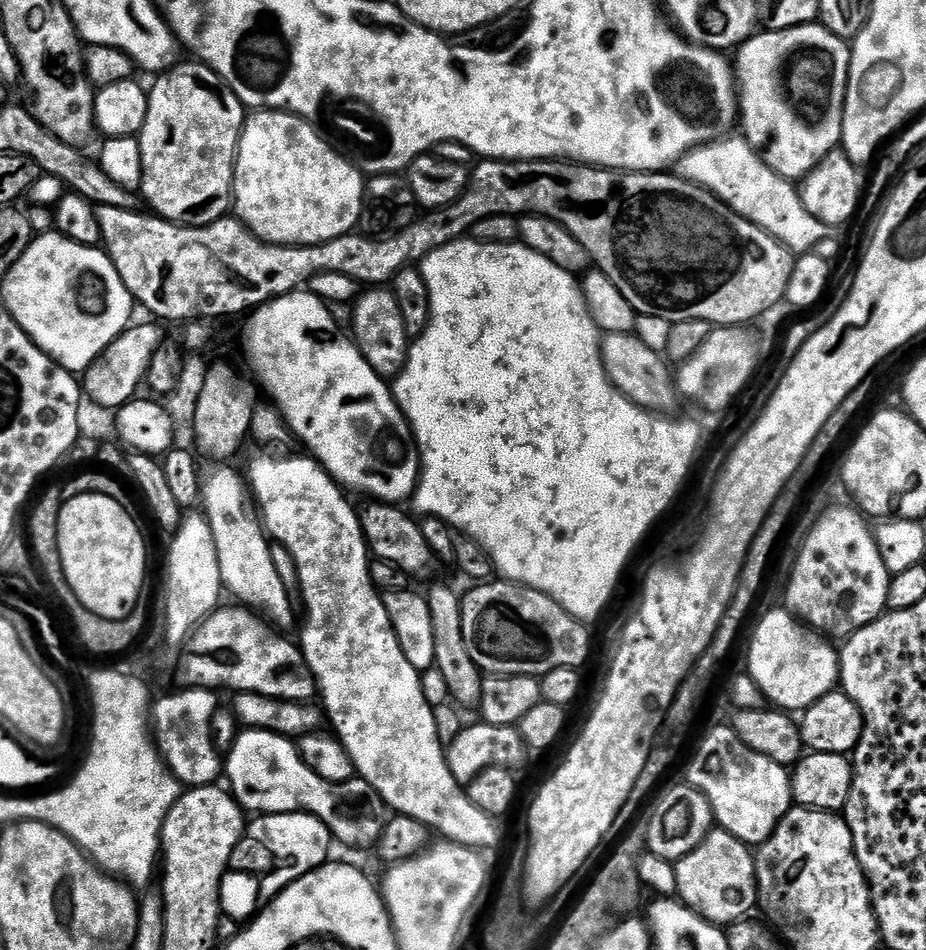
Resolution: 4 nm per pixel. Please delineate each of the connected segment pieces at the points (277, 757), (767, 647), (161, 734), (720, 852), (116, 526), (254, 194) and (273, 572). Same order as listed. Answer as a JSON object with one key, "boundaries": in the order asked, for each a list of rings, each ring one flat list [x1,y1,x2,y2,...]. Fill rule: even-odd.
{"boundaries":[[[263,730,241,731,234,746,226,754,226,780,227,776,227,787,245,813,273,816,283,812,311,812,332,831,332,839,337,845,345,844,348,848,371,849,379,843,384,832,386,805,365,780,353,778,341,784,331,784,326,782,326,778,318,778,318,774,314,774,314,770,310,770,310,766,302,762,299,747,286,735]],[[783,607,780,608,766,613,757,622,752,632,752,645,748,648,746,672,764,692,768,702,777,709,796,714,839,685,840,658,837,649,832,649,828,645,831,643,821,633,805,626]],[[210,688,176,690,173,696,164,696,150,708,150,724,154,729,156,747,164,757,168,769,181,785,188,788,206,788,222,776,222,753,212,741,212,719,218,707,217,693]],[[713,830,690,854,675,861,678,886,676,891,685,907,717,926,731,926,743,921,748,911,758,904,756,891,756,857,753,849,734,834]],[[81,492,69,495,61,503,60,517,58,518,58,550,62,558,62,570,66,574,66,582,70,586,70,590,74,590,74,594,78,594,78,602,82,602,82,606,86,606,86,610,90,610,107,620,124,620,138,607,141,603,140,591,144,588,144,575,148,572,148,548,144,545,144,536,140,533,140,528,136,525,135,518,123,508,124,506,121,501,115,500,111,494,103,492]],[[256,110,245,119,244,131,240,133,240,149,236,151,234,212,240,223,265,244,321,244,349,235,364,215,365,187,365,173,347,156,341,156,300,116,279,110]],[[232,466,217,467,220,469,202,484,202,508,213,530,221,582,228,592,232,591,240,599,237,601,241,605,252,610,261,608,273,625,288,628,292,624,292,600,280,577,280,568,272,557,273,545,262,523,249,481,228,467]]]}

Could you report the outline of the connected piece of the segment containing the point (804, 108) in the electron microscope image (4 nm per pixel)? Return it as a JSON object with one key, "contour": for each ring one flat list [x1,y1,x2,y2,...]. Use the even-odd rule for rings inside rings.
{"contour":[[813,22,797,28,787,28,777,32,761,31,753,34,738,49,740,57,734,60,734,71,738,79,740,113,743,139,747,140,770,166,782,178,793,182,803,181,811,174,828,154,838,148,843,141,844,99,848,93,848,71,852,61,852,49,849,41,835,36,823,23],[792,86,792,106,786,104,784,88]]}

